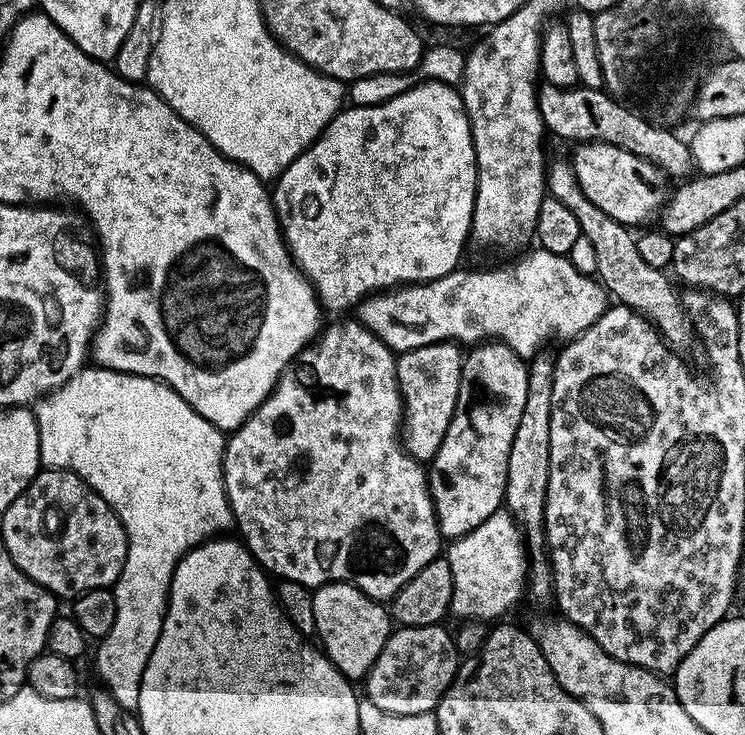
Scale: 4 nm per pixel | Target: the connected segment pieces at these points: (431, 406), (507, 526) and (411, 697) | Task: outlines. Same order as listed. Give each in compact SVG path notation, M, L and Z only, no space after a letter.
M455 342L418 346L418 350L396 356L396 381L404 402L402 447L416 460L431 462L434 454L438 454L438 446L442 446L442 438L446 438L446 426L450 426L458 402L463 365L461 345Z
M506 510L490 514L482 526L451 541L446 548L446 558L454 574L454 594L450 609L453 617L456 615L464 620L499 621L503 617L500 615L510 611L519 602L520 592L522 596L525 591L530 557L520 527Z
M443 623L417 628L397 627L367 674L366 698L379 709L394 715L416 715L435 710L442 694L451 688L461 661L461 657L456 656L452 636L444 627Z

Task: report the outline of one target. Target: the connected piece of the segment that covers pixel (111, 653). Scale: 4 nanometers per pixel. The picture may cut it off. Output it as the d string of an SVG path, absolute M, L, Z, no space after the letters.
M99 366L81 368L62 387L35 401L34 411L40 431L41 465L78 474L116 511L128 535L126 562L114 585L118 618L114 630L99 641L96 672L115 700L135 710L146 662L150 662L158 634L162 634L168 591L178 562L192 548L227 533L224 531L234 524L224 489L225 433L206 422L169 384Z

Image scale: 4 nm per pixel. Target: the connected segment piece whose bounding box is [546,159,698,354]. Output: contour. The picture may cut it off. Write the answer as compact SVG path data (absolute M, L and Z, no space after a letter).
M567 159L556 160L553 164L551 161L547 165L546 192L547 195L558 198L558 202L563 202L574 213L574 218L578 218L580 234L590 238L590 243L594 246L594 255L598 261L596 276L609 293L615 299L617 296L620 299L617 301L623 307L632 308L645 320L649 320L671 351L677 354L690 351L692 343L695 345L698 340L696 325L684 308L681 293L676 293L677 285L671 279L668 281L661 269L649 266L638 254L633 229L610 218L606 210L598 210L598 206L594 206L594 202L582 194L582 186L578 186L578 178Z

